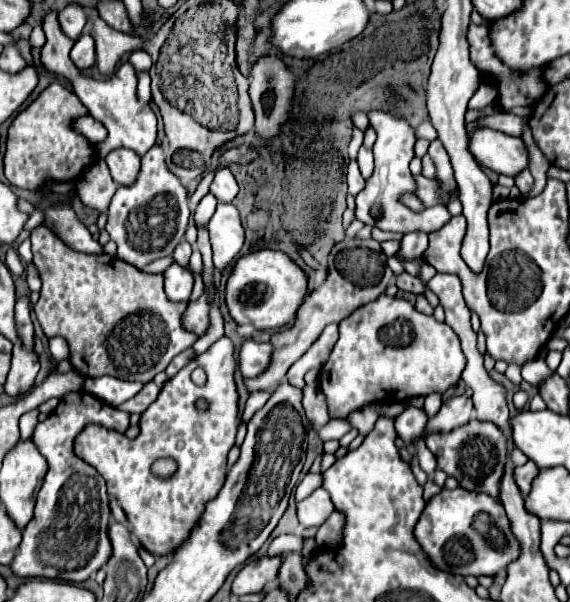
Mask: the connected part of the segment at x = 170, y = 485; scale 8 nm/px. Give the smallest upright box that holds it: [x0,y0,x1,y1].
[75,337,239,555]

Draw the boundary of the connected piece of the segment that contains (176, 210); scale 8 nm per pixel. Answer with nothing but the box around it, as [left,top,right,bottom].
[107,145,189,269]

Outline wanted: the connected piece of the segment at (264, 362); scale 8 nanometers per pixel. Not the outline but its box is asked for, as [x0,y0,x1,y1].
[239,339,273,379]

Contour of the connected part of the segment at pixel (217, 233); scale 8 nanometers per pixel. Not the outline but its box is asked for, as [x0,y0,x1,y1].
[209,203,243,271]

